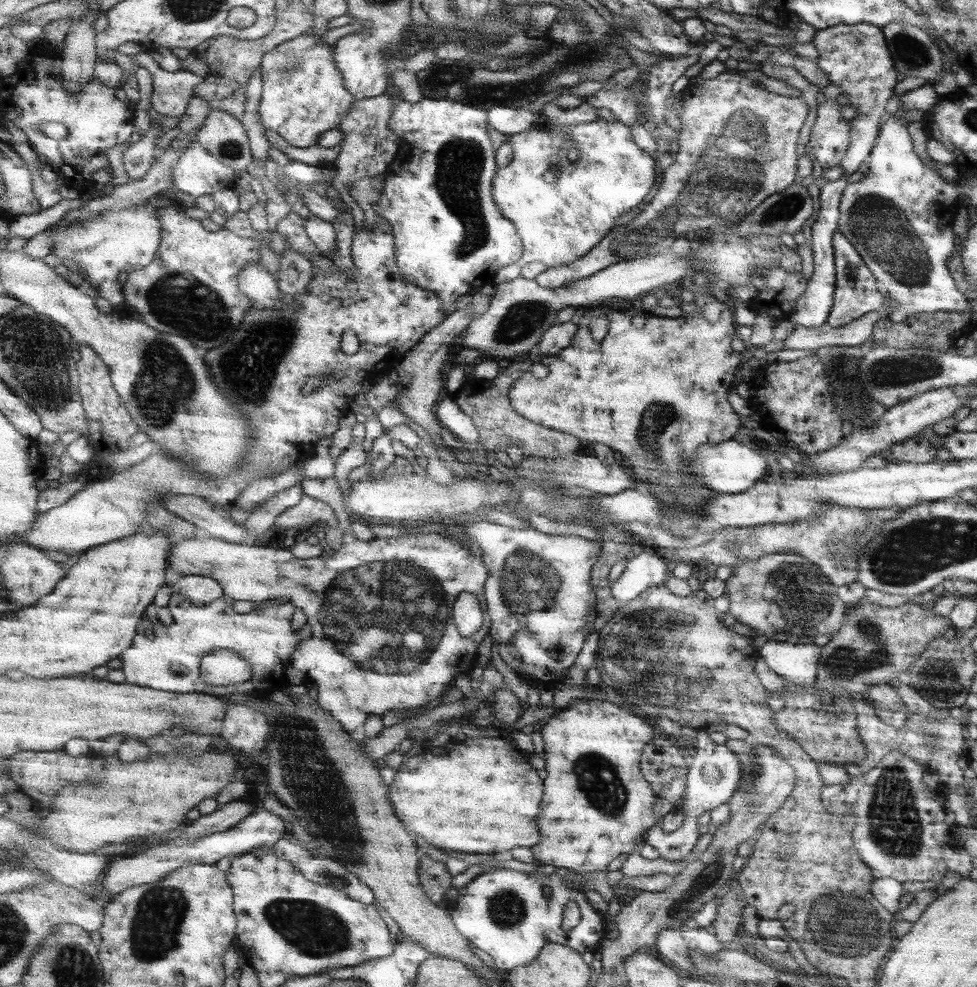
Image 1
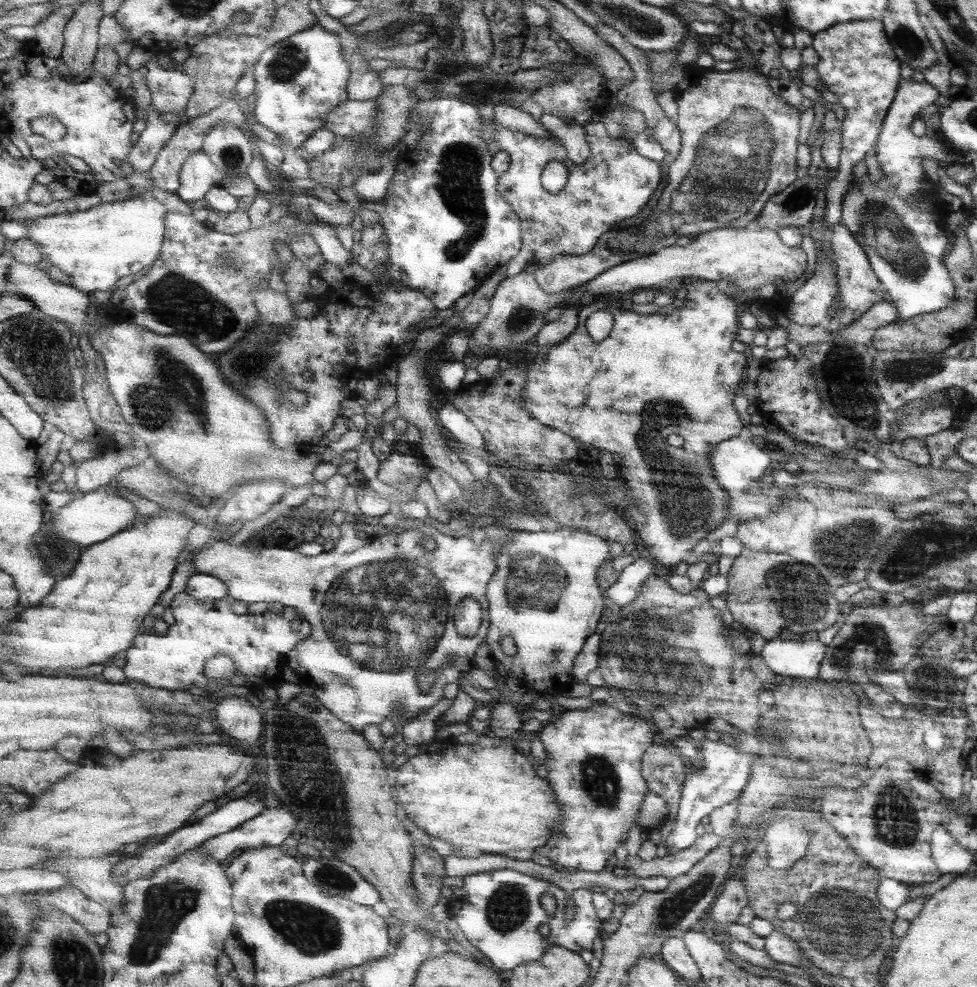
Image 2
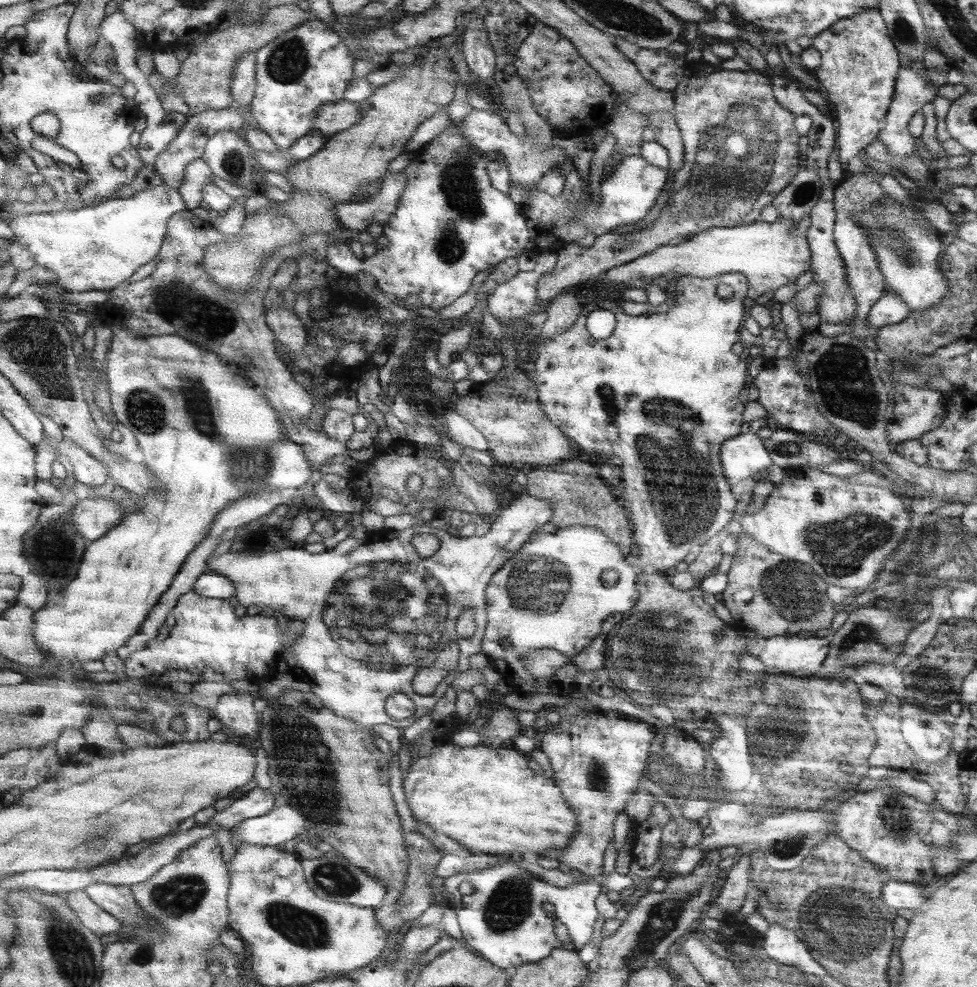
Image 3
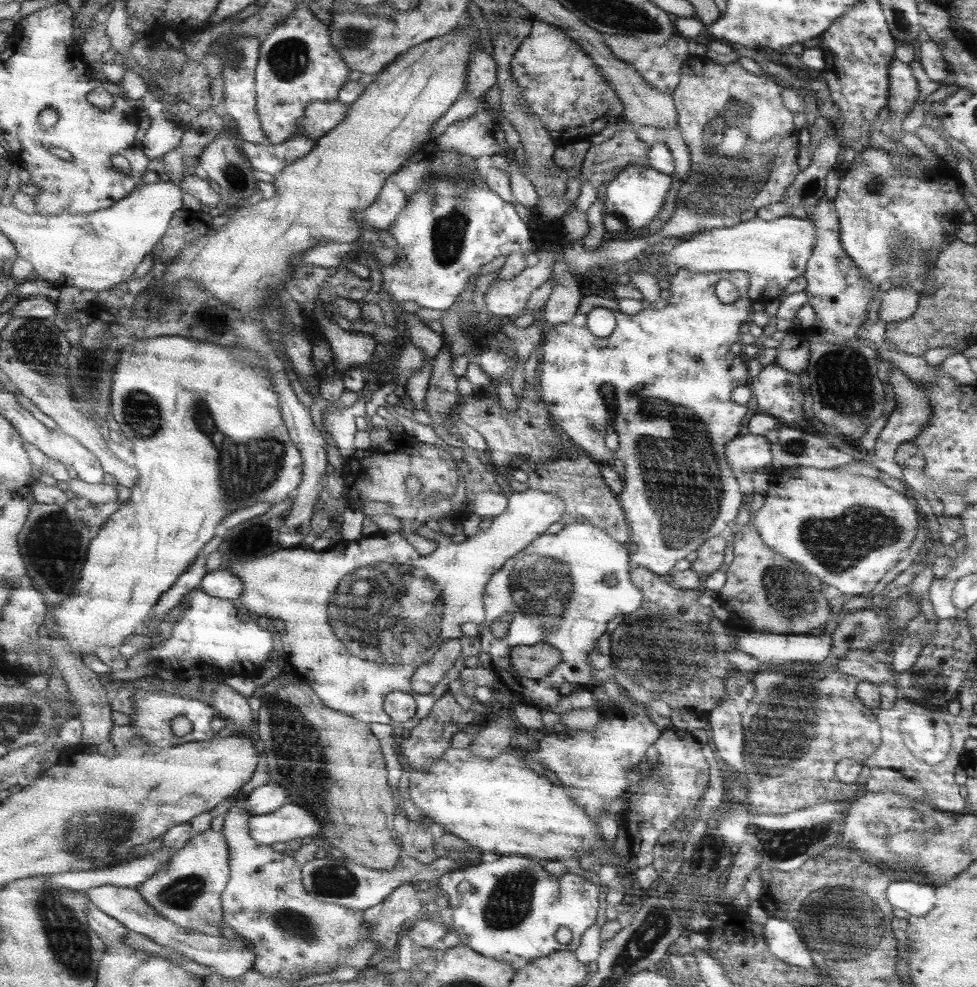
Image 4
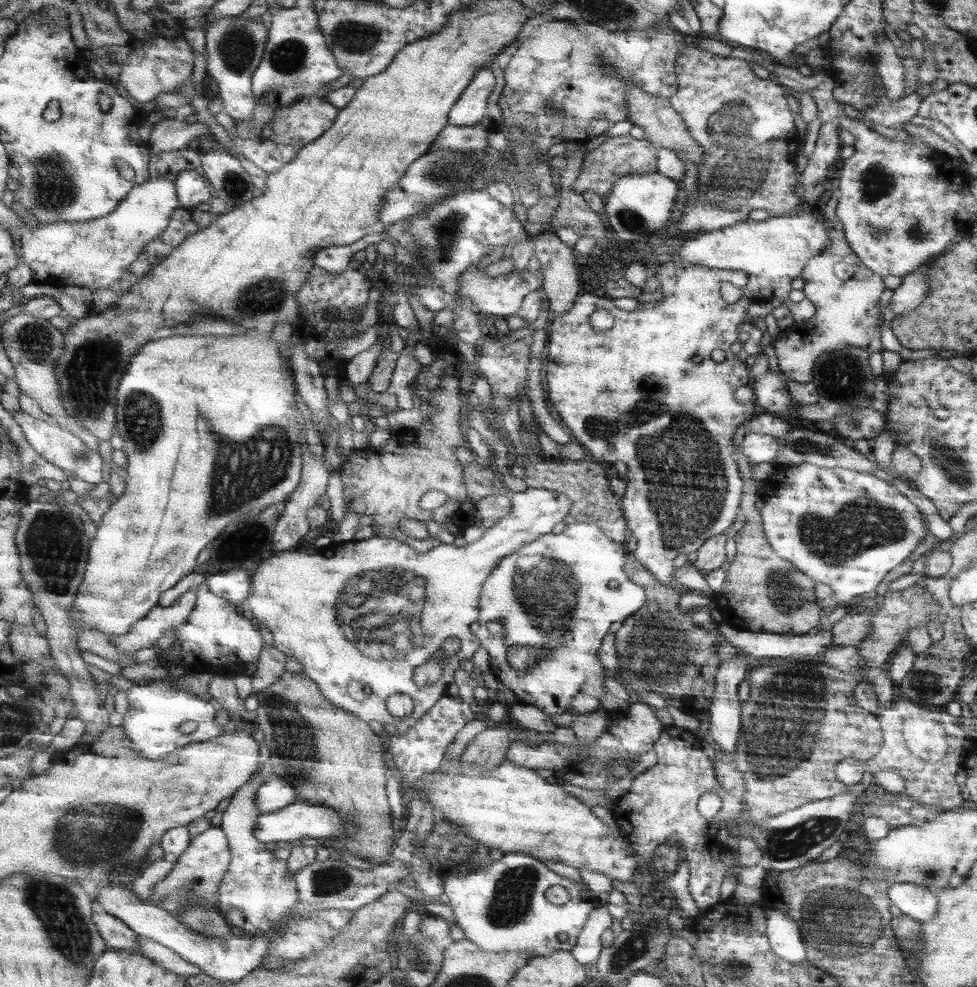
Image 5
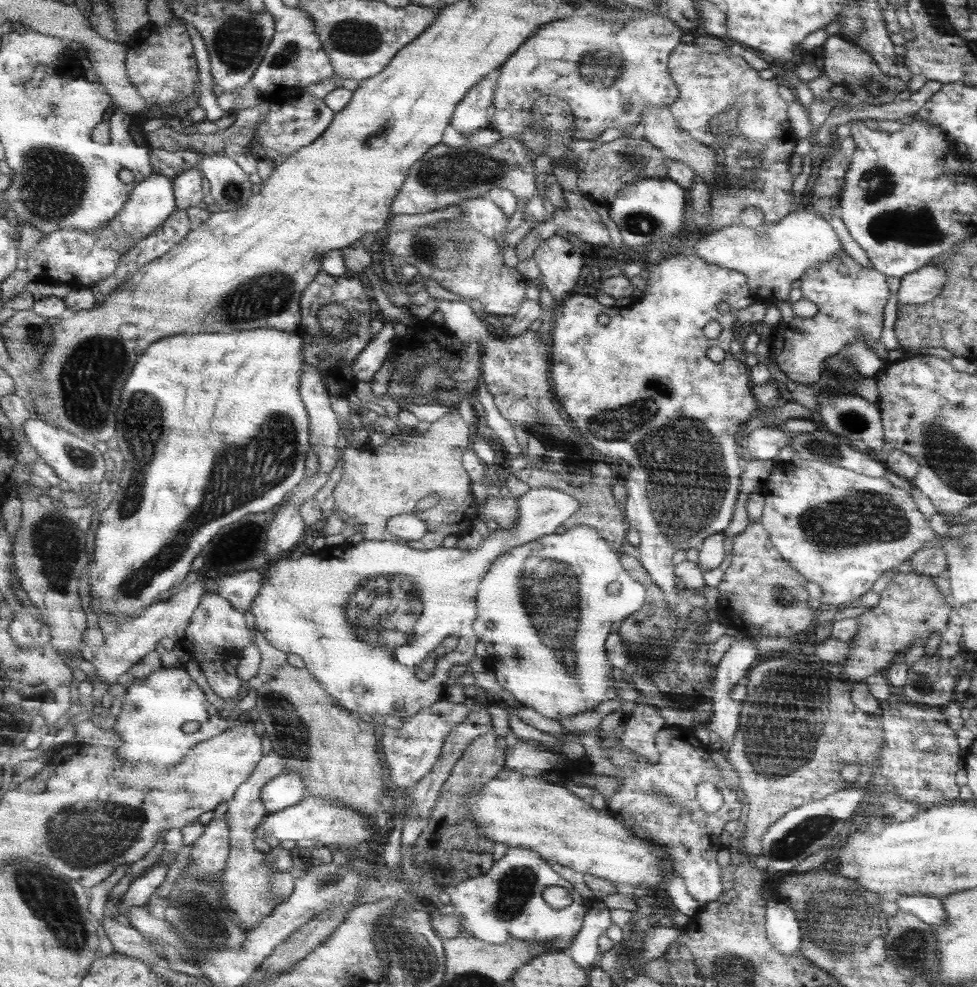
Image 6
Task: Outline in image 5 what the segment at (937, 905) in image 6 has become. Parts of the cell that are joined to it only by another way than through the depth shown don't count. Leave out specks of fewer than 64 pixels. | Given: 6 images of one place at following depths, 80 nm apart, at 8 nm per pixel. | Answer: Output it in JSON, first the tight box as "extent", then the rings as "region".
{"extent":[886,884,936,922],"region":[[[891,884],[886,888],[890,904],[899,909],[902,915],[916,921],[925,922],[936,911],[936,898],[933,892],[914,884]]]}

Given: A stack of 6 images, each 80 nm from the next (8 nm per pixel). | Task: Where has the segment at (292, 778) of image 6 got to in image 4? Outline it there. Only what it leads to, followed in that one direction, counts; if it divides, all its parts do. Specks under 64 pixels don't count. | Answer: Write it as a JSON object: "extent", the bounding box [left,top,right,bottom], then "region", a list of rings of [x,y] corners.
{"extent":[246,783,288,816],"region":[[[266,783],[253,789],[246,799],[246,809],[259,816],[279,810],[288,801],[286,790],[275,783]]]}

